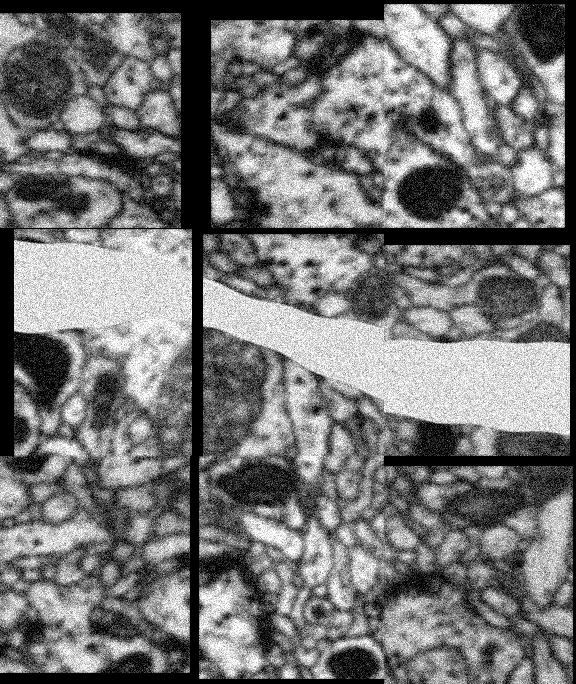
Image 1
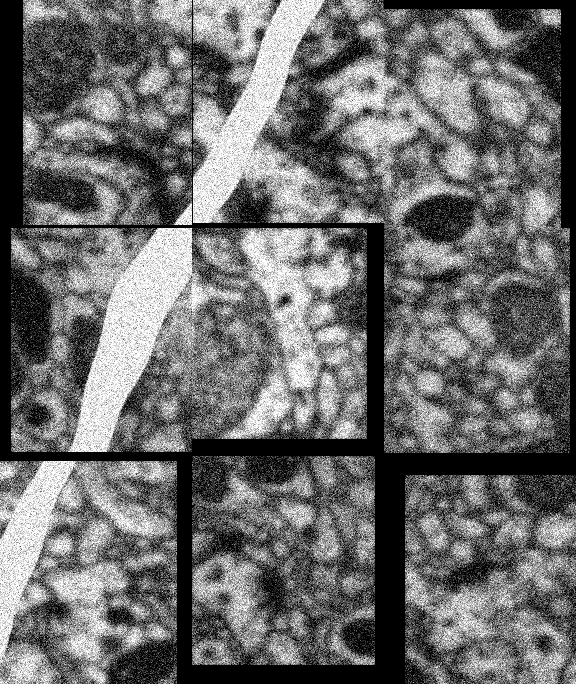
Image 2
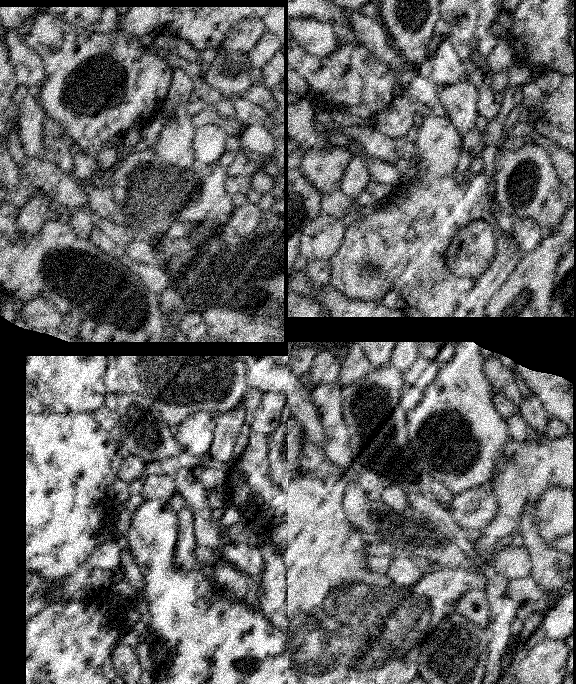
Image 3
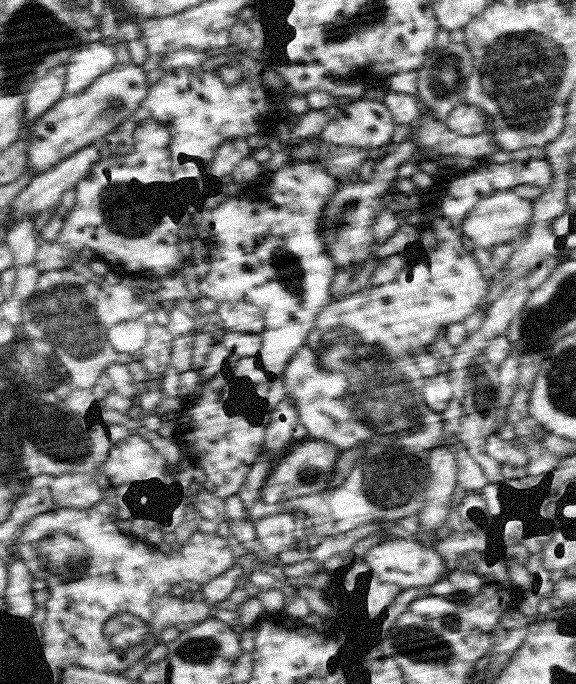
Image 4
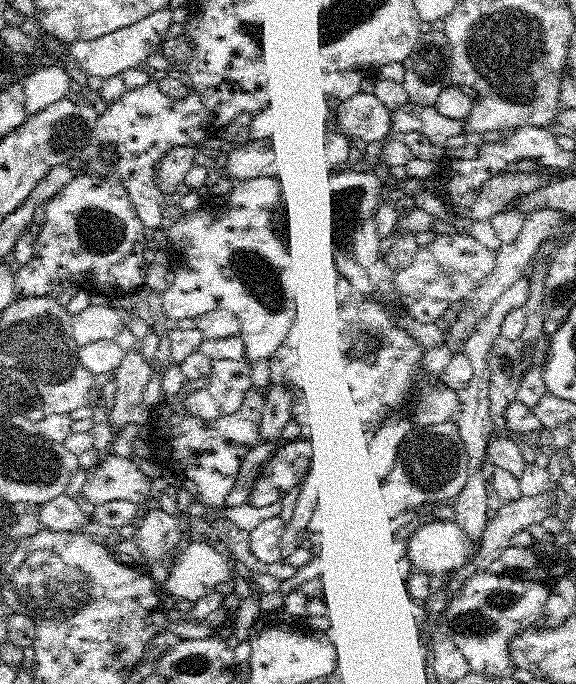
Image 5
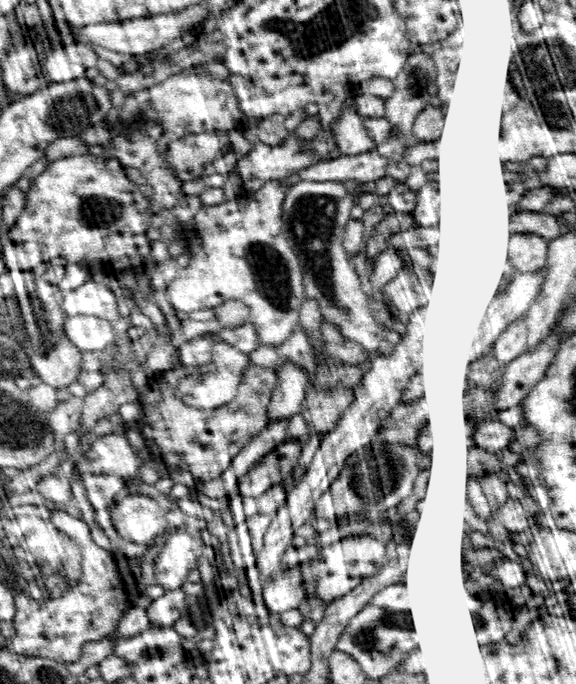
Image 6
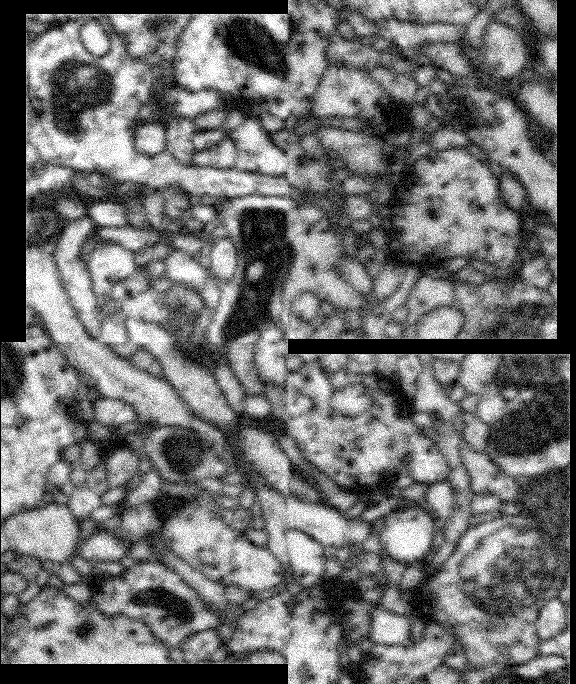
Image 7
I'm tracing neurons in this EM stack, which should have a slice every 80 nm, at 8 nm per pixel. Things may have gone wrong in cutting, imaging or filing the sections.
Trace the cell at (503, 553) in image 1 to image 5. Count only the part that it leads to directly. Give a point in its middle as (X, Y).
(61, 515)

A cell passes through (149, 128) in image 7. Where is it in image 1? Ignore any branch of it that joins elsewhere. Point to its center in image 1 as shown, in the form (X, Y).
(83, 117)

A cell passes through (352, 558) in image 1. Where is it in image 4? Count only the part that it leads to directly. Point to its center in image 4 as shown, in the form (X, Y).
(94, 572)

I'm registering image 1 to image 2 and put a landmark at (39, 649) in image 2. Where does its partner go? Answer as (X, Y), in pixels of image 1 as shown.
(24, 663)

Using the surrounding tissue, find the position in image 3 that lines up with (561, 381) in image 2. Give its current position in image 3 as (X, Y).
(195, 241)

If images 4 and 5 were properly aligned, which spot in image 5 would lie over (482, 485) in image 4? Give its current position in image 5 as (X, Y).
(517, 461)

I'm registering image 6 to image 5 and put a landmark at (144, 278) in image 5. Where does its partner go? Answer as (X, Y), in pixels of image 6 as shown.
(151, 262)

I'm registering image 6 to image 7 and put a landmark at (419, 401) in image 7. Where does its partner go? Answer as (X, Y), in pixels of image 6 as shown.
(122, 390)

